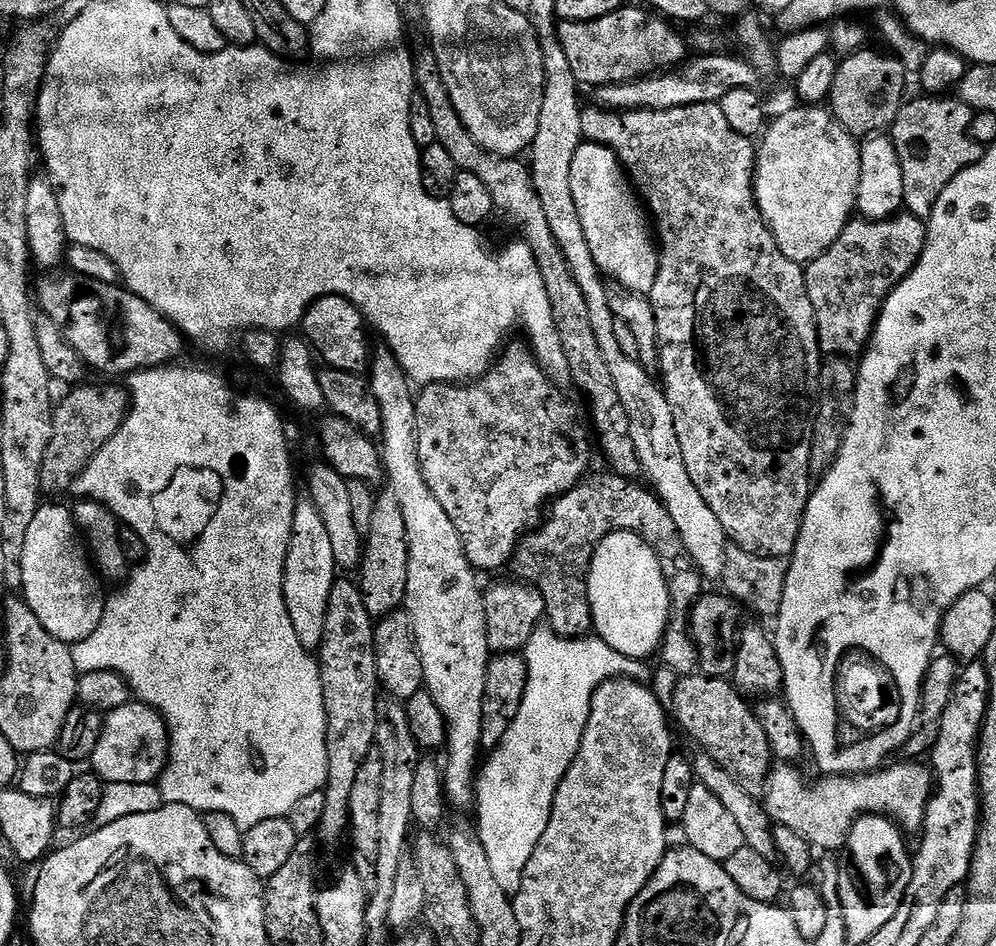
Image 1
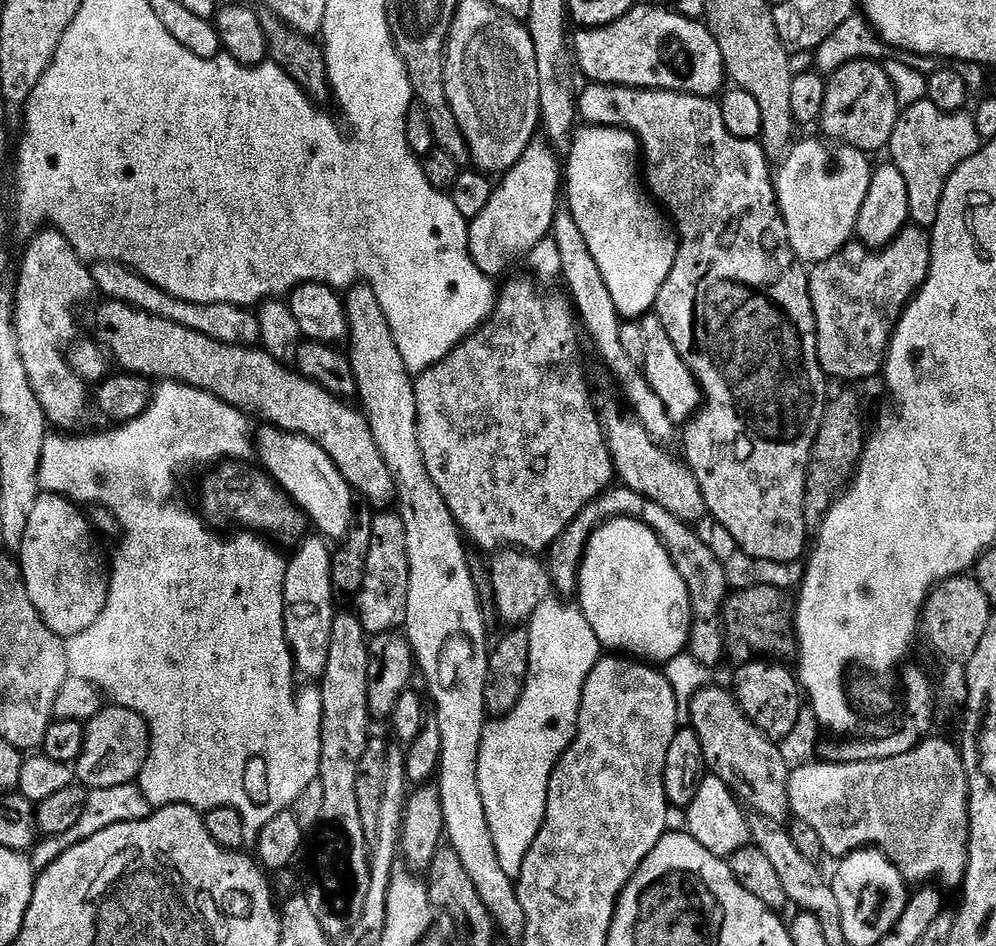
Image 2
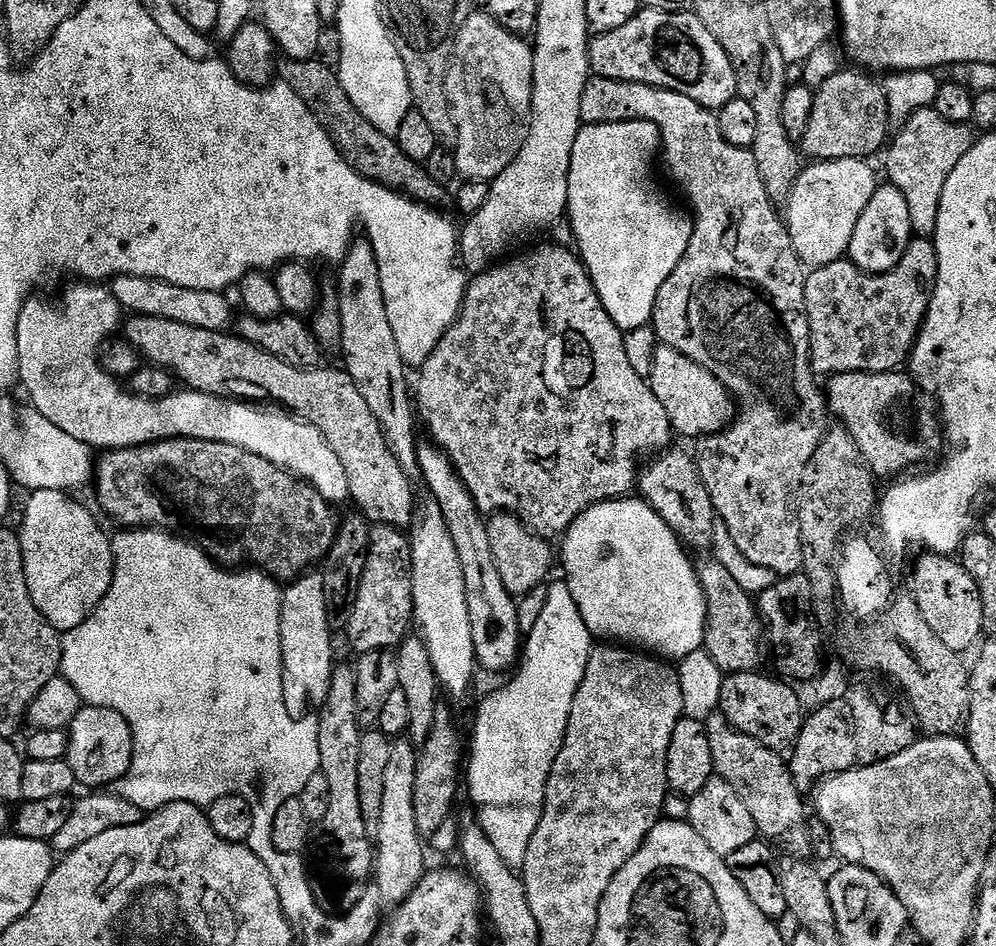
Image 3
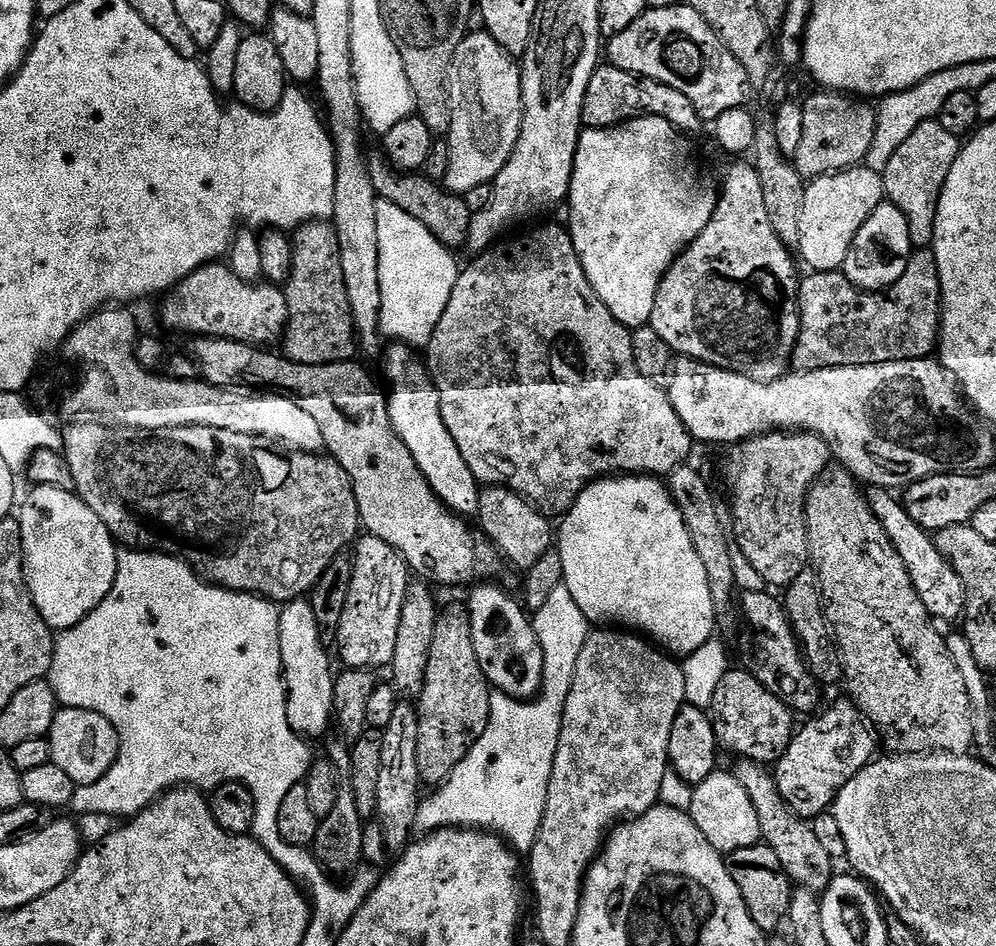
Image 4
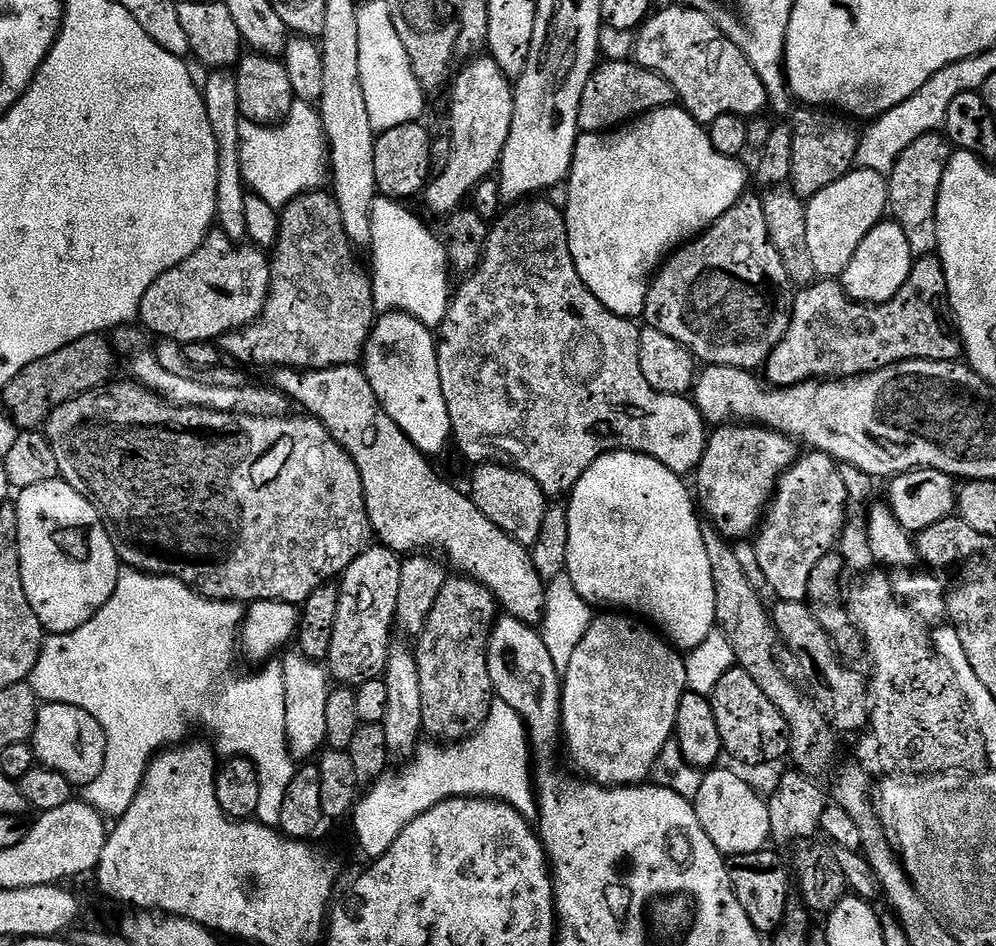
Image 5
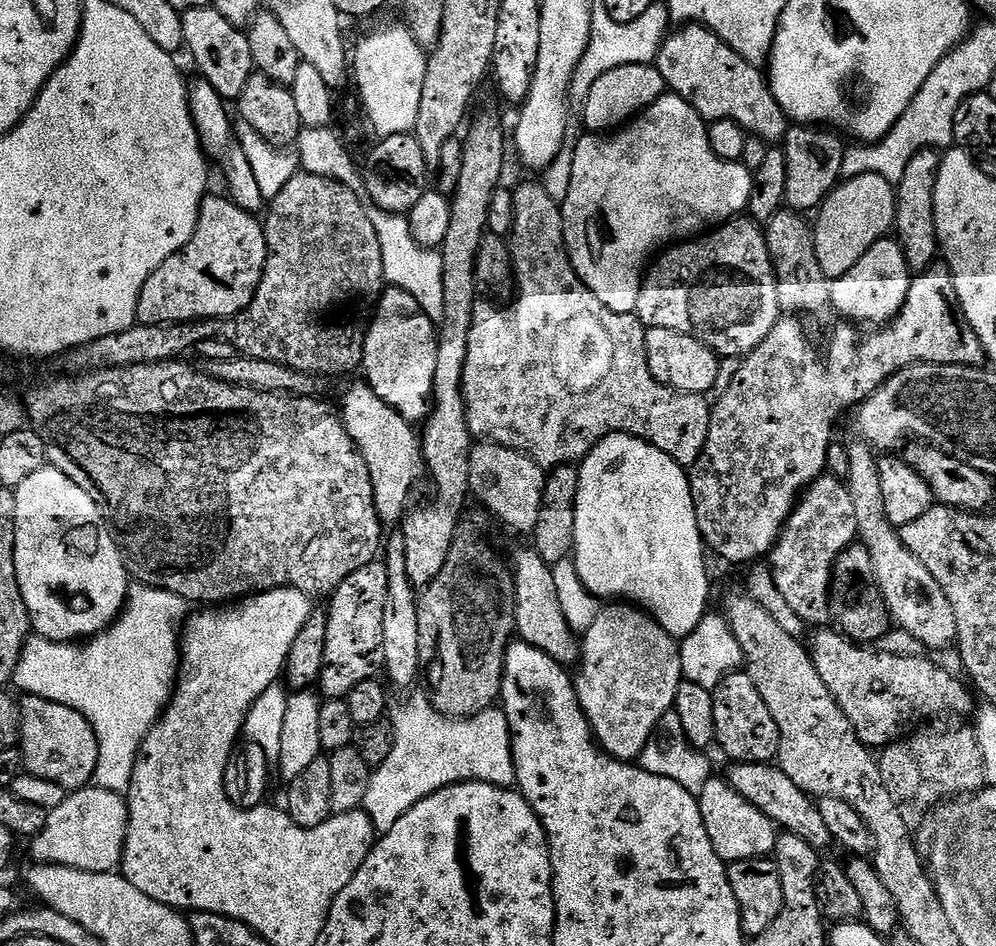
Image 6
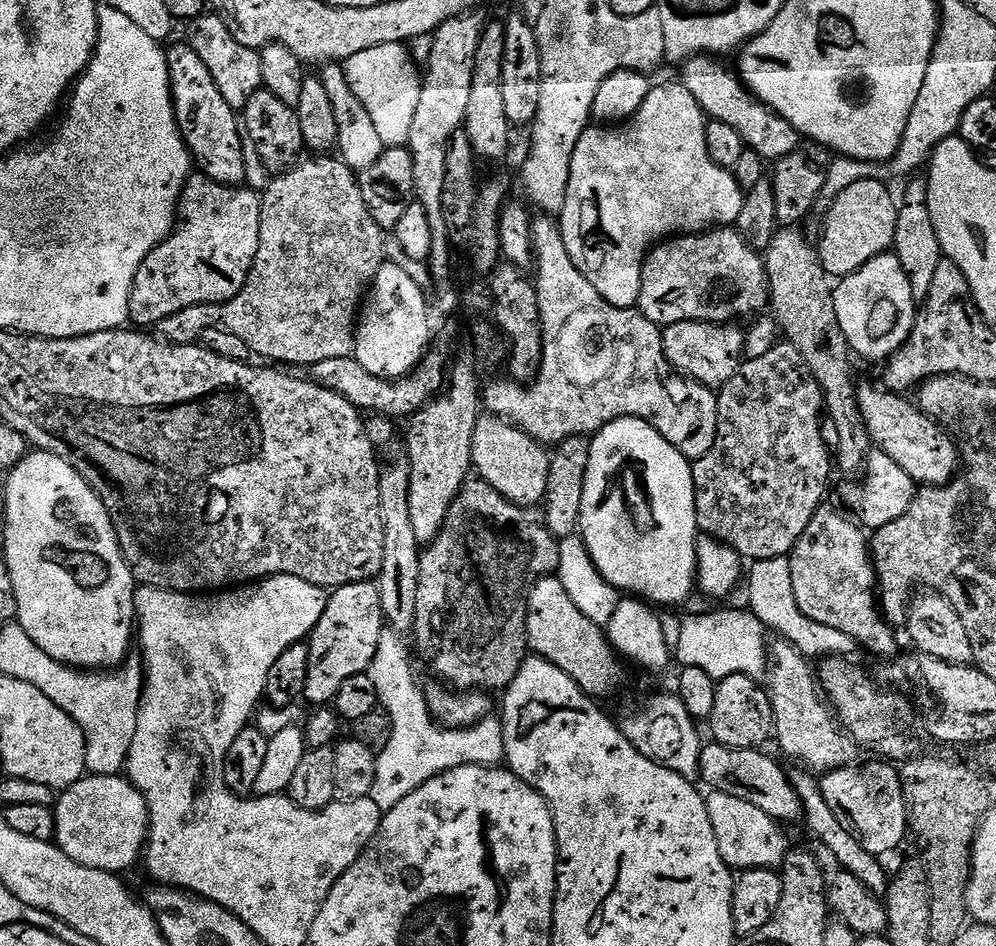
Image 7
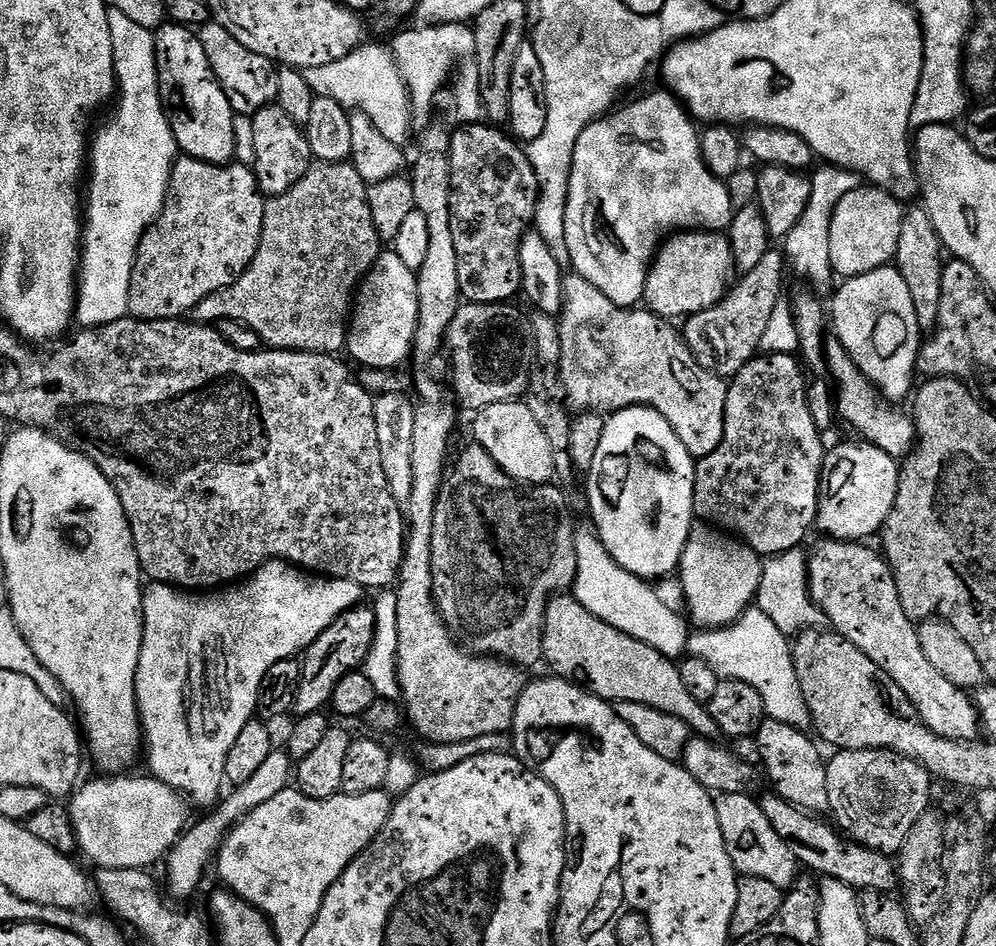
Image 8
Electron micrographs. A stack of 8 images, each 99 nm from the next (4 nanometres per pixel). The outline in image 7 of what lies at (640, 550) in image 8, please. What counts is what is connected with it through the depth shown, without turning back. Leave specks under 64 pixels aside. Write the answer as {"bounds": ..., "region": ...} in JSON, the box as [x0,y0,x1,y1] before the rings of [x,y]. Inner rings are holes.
{"bounds":[578,417,698,606],"region":[[[622,417],[610,422],[590,440],[590,470],[586,470],[586,490],[582,490],[578,532],[584,538],[594,566],[610,586],[621,593],[643,598],[653,606],[683,605],[697,583],[698,529],[692,464],[645,420]]]}

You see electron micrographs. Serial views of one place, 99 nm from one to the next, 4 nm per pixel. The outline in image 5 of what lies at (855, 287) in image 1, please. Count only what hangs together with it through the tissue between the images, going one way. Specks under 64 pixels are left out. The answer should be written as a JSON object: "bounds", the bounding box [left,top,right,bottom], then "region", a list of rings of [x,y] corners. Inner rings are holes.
{"bounds":[762,254,962,388],"region":[[[933,254],[921,256],[913,263],[902,290],[884,304],[861,304],[850,299],[843,283],[836,278],[820,278],[801,287],[792,301],[790,326],[762,369],[767,383],[778,388],[793,388],[795,384],[804,384],[808,380],[823,382],[868,376],[907,360],[959,361],[962,356],[960,333],[956,330],[952,309],[948,307],[943,279],[944,267],[939,255]]]}

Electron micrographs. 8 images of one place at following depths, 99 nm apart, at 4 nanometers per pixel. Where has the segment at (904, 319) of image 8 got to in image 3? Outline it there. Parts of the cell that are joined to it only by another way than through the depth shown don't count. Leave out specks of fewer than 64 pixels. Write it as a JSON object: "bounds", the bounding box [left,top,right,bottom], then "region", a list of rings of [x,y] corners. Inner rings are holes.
{"bounds":[846,182,914,276],"region":[[[884,182],[877,187],[866,210],[862,210],[862,218],[858,218],[858,226],[854,226],[854,238],[850,238],[846,256],[854,266],[877,276],[886,270],[894,270],[894,266],[902,262],[902,254],[906,254],[912,239],[914,233],[910,226],[910,209],[906,207],[906,198],[902,198],[902,190],[890,182]]]}

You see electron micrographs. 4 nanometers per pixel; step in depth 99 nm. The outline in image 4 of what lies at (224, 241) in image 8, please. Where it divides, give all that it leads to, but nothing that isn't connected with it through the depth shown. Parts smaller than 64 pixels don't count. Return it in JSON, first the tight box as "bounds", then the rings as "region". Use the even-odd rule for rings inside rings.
{"bounds":[160,262,288,346],"region":[[[213,262],[195,268],[163,297],[160,320],[172,332],[189,332],[189,337],[214,336],[253,346],[272,346],[288,324],[284,288],[275,283],[243,281],[227,263]]]}

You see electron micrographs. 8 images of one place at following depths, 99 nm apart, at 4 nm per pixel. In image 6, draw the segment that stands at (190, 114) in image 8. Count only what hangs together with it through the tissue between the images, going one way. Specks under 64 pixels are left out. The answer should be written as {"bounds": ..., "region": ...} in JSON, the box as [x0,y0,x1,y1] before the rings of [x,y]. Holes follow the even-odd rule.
{"bounds":[186,78,266,215],"region":[[[196,78],[193,84],[191,81],[187,85],[186,97],[189,100],[190,114],[193,116],[192,125],[197,128],[197,133],[200,135],[204,155],[209,161],[217,160],[221,170],[224,171],[229,199],[252,215],[261,213],[265,209],[266,201],[261,187],[258,186],[258,178],[254,178],[254,170],[250,170],[250,158],[246,158],[244,147],[240,145],[237,133],[234,131],[234,124],[232,128],[232,120],[228,117],[229,105],[218,94],[218,90],[214,90],[214,86],[210,86],[210,82],[206,82],[203,78]]]}

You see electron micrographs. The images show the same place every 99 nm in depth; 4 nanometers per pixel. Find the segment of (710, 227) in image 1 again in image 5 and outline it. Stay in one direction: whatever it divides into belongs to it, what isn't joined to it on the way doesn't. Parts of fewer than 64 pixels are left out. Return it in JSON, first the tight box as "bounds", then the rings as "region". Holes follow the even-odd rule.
{"bounds":[578,60,850,601],"region":[[[608,60],[597,67],[586,82],[586,90],[582,90],[582,102],[578,106],[578,126],[581,133],[612,130],[621,123],[620,112],[643,114],[653,108],[675,105],[677,100],[674,86],[670,86],[670,82],[666,82],[666,78],[658,73],[628,60]],[[745,194],[707,232],[665,259],[649,283],[642,320],[647,327],[662,330],[662,334],[670,334],[670,338],[682,342],[705,365],[760,370],[790,326],[793,299],[794,285],[768,236],[763,199]],[[826,452],[805,453],[781,474],[754,536],[758,563],[776,600],[803,601],[807,597],[810,574],[818,558],[837,547],[844,525],[850,520],[850,501],[839,474],[839,463]]]}

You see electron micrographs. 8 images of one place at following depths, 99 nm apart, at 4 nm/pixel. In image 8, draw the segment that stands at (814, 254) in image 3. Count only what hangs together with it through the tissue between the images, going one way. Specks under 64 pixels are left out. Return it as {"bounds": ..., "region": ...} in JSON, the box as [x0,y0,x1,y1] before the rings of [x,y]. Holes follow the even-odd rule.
{"bounds":[830,186,905,278],"region":[[[861,186],[858,190],[846,194],[846,198],[838,202],[838,210],[834,210],[834,218],[830,222],[830,266],[833,273],[840,278],[851,278],[870,274],[870,270],[889,267],[896,259],[905,211],[905,205],[882,188]]]}

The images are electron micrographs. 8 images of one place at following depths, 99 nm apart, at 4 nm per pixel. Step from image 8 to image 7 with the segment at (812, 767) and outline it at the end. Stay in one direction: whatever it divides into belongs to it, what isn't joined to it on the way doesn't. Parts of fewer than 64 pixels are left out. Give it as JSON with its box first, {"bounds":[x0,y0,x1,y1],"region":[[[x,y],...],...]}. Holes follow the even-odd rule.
{"bounds":[791,769,890,897],"region":[[[795,769],[796,772],[791,773],[791,782],[795,788],[795,792],[799,796],[799,800],[803,804],[804,823],[806,822],[813,836],[832,854],[833,858],[839,863],[837,864],[843,871],[854,874],[861,884],[865,885],[875,896],[885,897],[888,893],[888,885],[890,883],[889,873],[886,874],[883,864],[879,857],[870,854],[861,846],[852,834],[850,834],[844,826],[838,822],[837,816],[834,814],[830,806],[827,805],[822,797],[819,779],[811,772],[805,769]]]}

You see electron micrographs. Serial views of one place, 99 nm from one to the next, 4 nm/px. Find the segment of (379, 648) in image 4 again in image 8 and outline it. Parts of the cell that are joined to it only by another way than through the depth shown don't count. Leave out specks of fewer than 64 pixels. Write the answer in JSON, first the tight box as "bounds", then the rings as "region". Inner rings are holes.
{"bounds":[294,606,376,717],"region":[[[357,606],[342,613],[303,653],[294,709],[297,717],[327,709],[332,702],[334,686],[338,686],[346,674],[357,671],[368,657],[372,631],[376,628],[376,610],[372,606],[364,607]]]}

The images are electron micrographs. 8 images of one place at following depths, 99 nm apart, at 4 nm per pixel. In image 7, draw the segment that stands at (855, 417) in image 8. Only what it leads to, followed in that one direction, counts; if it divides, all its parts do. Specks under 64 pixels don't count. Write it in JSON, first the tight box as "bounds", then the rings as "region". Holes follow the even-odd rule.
{"bounds":[856,383,962,485],"region":[[[861,383],[856,389],[856,397],[873,445],[894,458],[917,485],[948,484],[961,471],[962,456],[960,460],[955,442],[944,433],[947,431],[941,425],[920,411],[913,401],[911,404],[907,395],[889,392],[883,386],[875,388],[872,384]]]}

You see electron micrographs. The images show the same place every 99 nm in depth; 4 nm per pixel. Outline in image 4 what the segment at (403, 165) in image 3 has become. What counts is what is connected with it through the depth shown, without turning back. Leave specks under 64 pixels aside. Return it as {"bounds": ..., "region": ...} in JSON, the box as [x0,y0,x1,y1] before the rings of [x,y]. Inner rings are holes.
{"bounds":[366,151,472,250],"region":[[[383,151],[369,155],[366,160],[370,182],[374,182],[377,197],[385,204],[398,206],[398,210],[406,210],[410,218],[418,218],[438,242],[442,242],[453,250],[463,249],[468,243],[468,227],[472,221],[470,206],[466,206],[463,195],[445,190],[439,183],[427,180],[424,174],[401,174],[395,171],[388,162]]]}

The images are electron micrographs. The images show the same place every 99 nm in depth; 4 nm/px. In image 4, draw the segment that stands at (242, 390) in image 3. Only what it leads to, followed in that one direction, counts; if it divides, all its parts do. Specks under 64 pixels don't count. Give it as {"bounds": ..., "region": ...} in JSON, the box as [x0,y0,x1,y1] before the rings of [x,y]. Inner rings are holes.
{"bounds":[190,336,502,585],"region":[[[202,336],[191,341],[190,355],[200,368],[200,375],[207,383],[218,386],[219,388],[240,388],[241,386],[251,386],[253,389],[275,390],[277,393],[283,394],[291,398],[294,402],[298,402],[298,406],[302,406],[302,410],[306,410],[306,414],[310,414],[310,418],[314,418],[314,422],[318,422],[318,427],[322,430],[322,438],[324,439],[324,447],[327,455],[339,462],[342,470],[346,470],[346,474],[352,483],[354,490],[354,498],[358,502],[358,514],[363,531],[374,538],[382,538],[382,542],[386,542],[390,546],[394,546],[397,554],[406,561],[409,569],[413,573],[424,571],[429,572],[434,579],[440,584],[468,584],[475,585],[477,582],[488,582],[500,572],[500,564],[502,565],[502,557],[493,546],[491,540],[483,535],[474,533],[468,529],[469,521],[456,515],[455,512],[449,510],[442,501],[434,494],[434,490],[430,490],[430,482],[426,482],[426,478],[422,474],[422,470],[418,470],[418,462],[414,462],[414,454],[410,454],[410,450],[406,450],[406,442],[402,442],[402,438],[398,438],[398,434],[394,430],[394,426],[390,422],[390,414],[388,413],[388,402],[383,391],[376,389],[376,384],[372,381],[372,376],[357,362],[345,362],[343,364],[295,364],[294,361],[285,358],[283,355],[275,356],[272,350],[265,350],[260,346],[251,344],[243,344],[237,340],[217,340],[214,336]]]}

